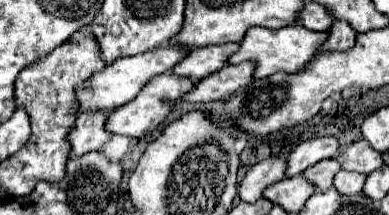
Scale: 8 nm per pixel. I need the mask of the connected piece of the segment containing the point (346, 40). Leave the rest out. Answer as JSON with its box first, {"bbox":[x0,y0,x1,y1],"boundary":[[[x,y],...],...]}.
{"bbox":[320,21,356,51],"boundary":[[[334,21],[328,29],[328,39],[324,41],[320,49],[322,51],[348,51],[354,45],[354,39],[356,39],[356,31],[352,31],[348,23]]]}

